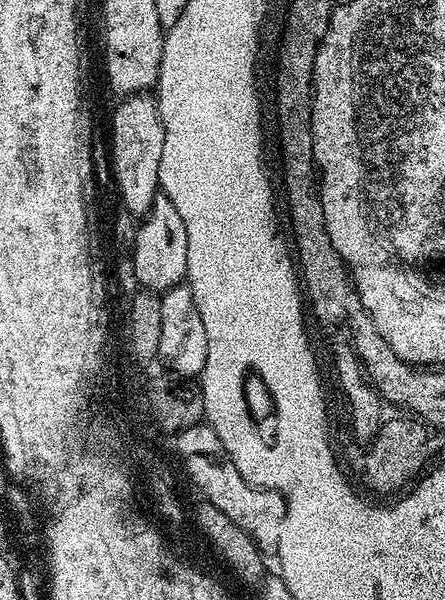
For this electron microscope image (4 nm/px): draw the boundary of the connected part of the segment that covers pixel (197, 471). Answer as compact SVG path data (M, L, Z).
M207 423L192 425L186 429L180 430L176 434L177 453L181 456L181 461L185 464L185 469L189 472L189 477L205 492L204 500L210 505L219 507L219 511L223 511L223 515L227 515L227 519L231 519L231 523L235 523L250 537L262 554L272 554L279 547L280 533L276 531L279 527L279 516L281 513L280 502L277 498L265 498L265 492L259 488L253 488L242 484L240 477L233 470L233 465L225 460L225 454L221 451L221 446L217 444L217 436L215 429L212 429Z

